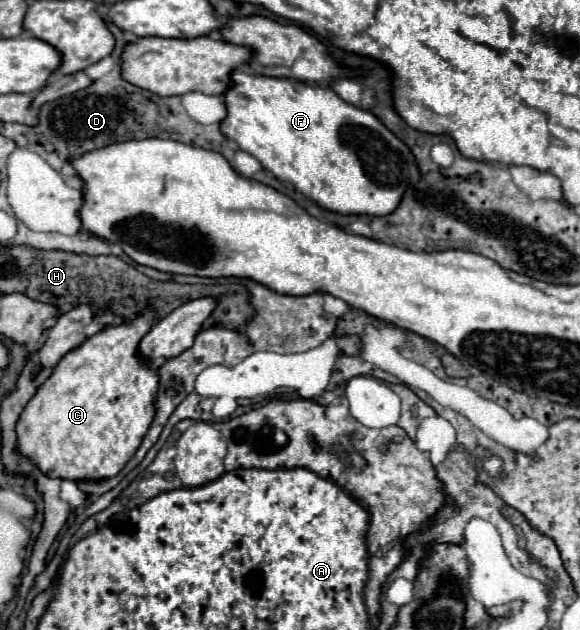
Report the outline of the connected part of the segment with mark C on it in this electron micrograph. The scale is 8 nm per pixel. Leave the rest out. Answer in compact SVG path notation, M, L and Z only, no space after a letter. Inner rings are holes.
M144 310L136 320L128 322L128 324L122 324L122 326L116 326L116 328L104 328L100 330L98 334L94 334L92 338L88 338L80 348L72 350L70 354L66 354L54 368L54 372L50 374L50 378L38 388L38 392L34 394L34 398L26 404L26 408L22 410L20 414L20 420L16 424L16 450L18 454L26 456L42 474L46 474L48 478L62 478L62 480L106 480L106 478L112 478L116 476L124 466L126 462L134 456L134 452L138 450L144 434L148 432L150 428L150 422L154 418L154 400L156 400L156 392L158 392L158 372L142 358L136 356L136 350L138 350L138 344L140 340L144 338L144 334L150 330L154 322L154 312L152 310Z

